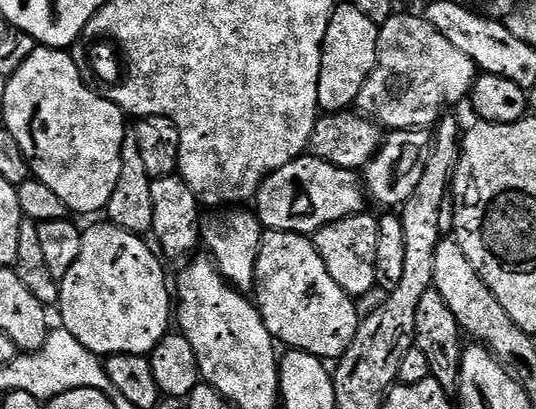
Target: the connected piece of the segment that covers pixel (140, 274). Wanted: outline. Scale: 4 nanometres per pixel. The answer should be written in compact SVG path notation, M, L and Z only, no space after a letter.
M102 225L83 230L81 256L77 256L77 264L69 268L59 283L57 313L63 317L62 329L68 330L78 342L85 344L89 352L100 356L150 355L151 349L169 333L170 326L167 325L173 322L173 294L169 282L167 286L167 274L162 266L164 263L154 249L151 251L143 243L146 241L140 235L122 230L120 226Z

